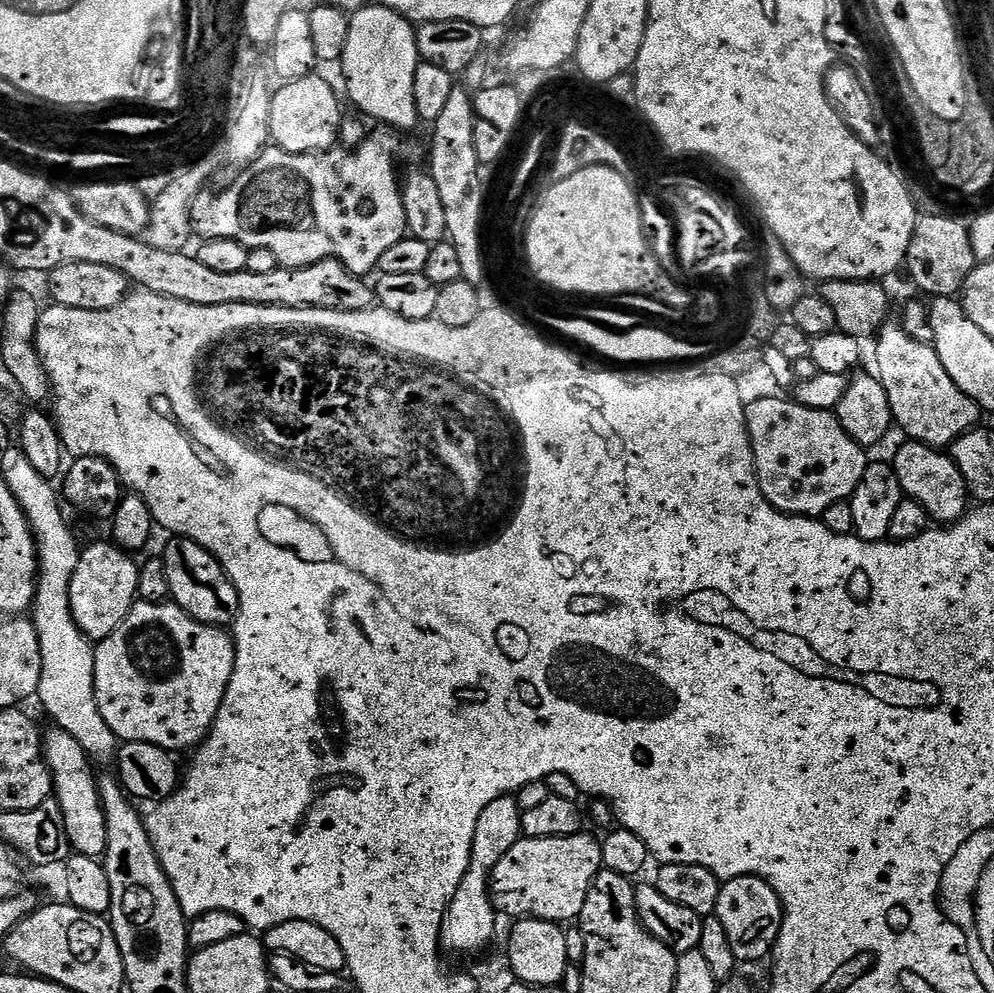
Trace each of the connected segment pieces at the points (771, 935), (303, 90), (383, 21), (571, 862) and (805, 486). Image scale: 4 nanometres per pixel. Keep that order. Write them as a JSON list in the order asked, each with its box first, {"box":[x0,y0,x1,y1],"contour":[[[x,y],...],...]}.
[{"box":[715,876,784,962],"contour":[[[739,876],[721,883],[715,913],[730,950],[737,962],[760,960],[769,955],[780,933],[784,921],[784,907],[778,894],[762,878]]]},{"box":[269,74,340,154],"contour":[[[320,74],[303,76],[279,85],[272,94],[269,134],[275,147],[290,154],[329,152],[337,147],[340,139],[340,100],[336,92],[320,77]]]},{"box":[342,2,422,130],"contour":[[[371,2],[351,13],[348,21],[350,35],[346,37],[342,69],[348,83],[349,98],[369,121],[381,120],[384,123],[381,125],[392,130],[414,127],[418,124],[414,106],[414,74],[422,61],[412,21],[386,6],[374,6]]]},{"box":[488,837,602,925],"contour":[[[597,837],[520,838],[502,854],[488,879],[488,897],[501,917],[548,920],[563,925],[577,919],[586,894],[602,870],[602,850]]]},{"box":[744,396,870,518],"contour":[[[764,396],[761,400],[756,400],[747,405],[744,409],[746,414],[746,426],[748,427],[748,437],[752,443],[752,460],[756,464],[756,481],[760,483],[760,492],[771,502],[774,508],[780,512],[787,512],[790,516],[810,516],[813,518],[823,517],[824,511],[830,506],[834,506],[843,500],[851,501],[852,491],[858,486],[858,482],[862,482],[862,474],[868,469],[870,463],[869,453],[860,447],[858,442],[854,442],[854,438],[850,438],[846,434],[846,430],[841,426],[839,418],[836,417],[835,411],[814,410],[796,403],[795,399],[779,400],[776,396]]]}]

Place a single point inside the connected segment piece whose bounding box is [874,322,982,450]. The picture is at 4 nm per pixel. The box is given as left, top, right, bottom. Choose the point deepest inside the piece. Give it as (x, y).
(925, 404)

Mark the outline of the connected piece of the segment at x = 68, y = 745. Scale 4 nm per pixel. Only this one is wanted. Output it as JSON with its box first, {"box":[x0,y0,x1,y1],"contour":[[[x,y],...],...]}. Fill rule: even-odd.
{"box":[43,727,106,857],"contour":[[[53,727],[51,731],[49,736],[47,733],[43,737],[44,758],[52,771],[54,798],[60,803],[69,849],[81,856],[103,857],[106,850],[106,814],[100,801],[97,773],[92,773],[93,761],[84,747],[70,738],[70,734],[58,727]]]}

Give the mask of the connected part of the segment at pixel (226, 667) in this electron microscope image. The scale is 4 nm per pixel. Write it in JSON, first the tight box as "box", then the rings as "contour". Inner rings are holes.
{"box":[94,600,236,754],"contour":[[[140,600],[133,604],[130,614],[126,614],[126,618],[118,626],[118,630],[114,630],[114,634],[110,634],[105,640],[101,640],[95,645],[94,694],[98,702],[98,710],[102,714],[102,718],[106,718],[106,726],[110,726],[110,730],[114,730],[117,741],[150,742],[154,746],[164,748],[173,754],[180,754],[183,748],[195,749],[204,743],[212,724],[216,720],[218,710],[222,706],[222,698],[226,694],[228,684],[232,681],[232,675],[234,674],[236,645],[233,637],[229,633],[227,636],[224,632],[227,631],[223,627],[215,624],[203,624],[195,620],[194,617],[187,616],[174,602]]]}

